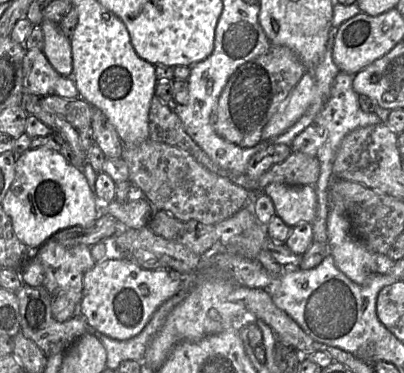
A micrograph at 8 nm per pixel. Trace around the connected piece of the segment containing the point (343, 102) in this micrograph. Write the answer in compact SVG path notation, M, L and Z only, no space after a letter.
M340 72L331 86L331 93L320 112L315 117L313 124L317 124L325 129L326 140L317 152L316 158L320 162L320 176L315 185L317 192L317 215L311 223L314 228L315 239L319 243L327 242L327 218L328 208L328 187L333 176L333 161L343 138L350 132L370 125L376 125L381 122L380 118L371 112L364 112L359 104L360 96L353 89L354 75L346 72Z

